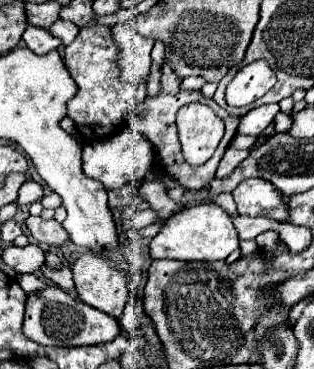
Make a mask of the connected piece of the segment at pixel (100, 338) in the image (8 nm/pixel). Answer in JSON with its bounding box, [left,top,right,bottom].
[23,286,119,348]

